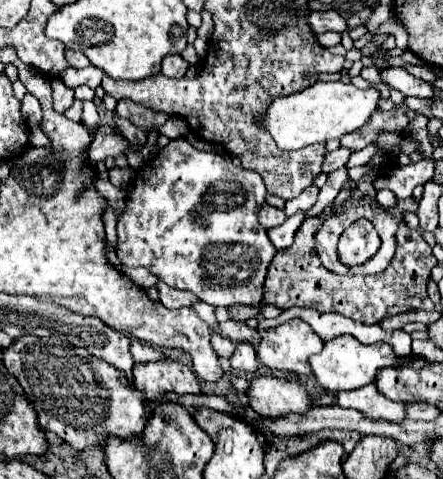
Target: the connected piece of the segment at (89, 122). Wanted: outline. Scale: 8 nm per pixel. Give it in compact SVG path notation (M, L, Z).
M91 100L83 102L83 114L81 114L81 122L87 126L87 128L95 128L95 124L99 124L99 114L97 114L97 108Z

